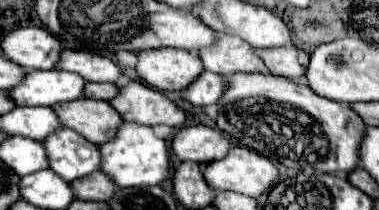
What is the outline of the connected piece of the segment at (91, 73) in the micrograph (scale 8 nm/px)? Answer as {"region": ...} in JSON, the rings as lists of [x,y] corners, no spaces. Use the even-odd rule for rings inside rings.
{"region":[[[68,48],[64,50],[64,58],[56,68],[76,72],[88,78],[88,82],[116,82],[122,74],[122,68],[106,56],[84,50],[68,50]]]}

